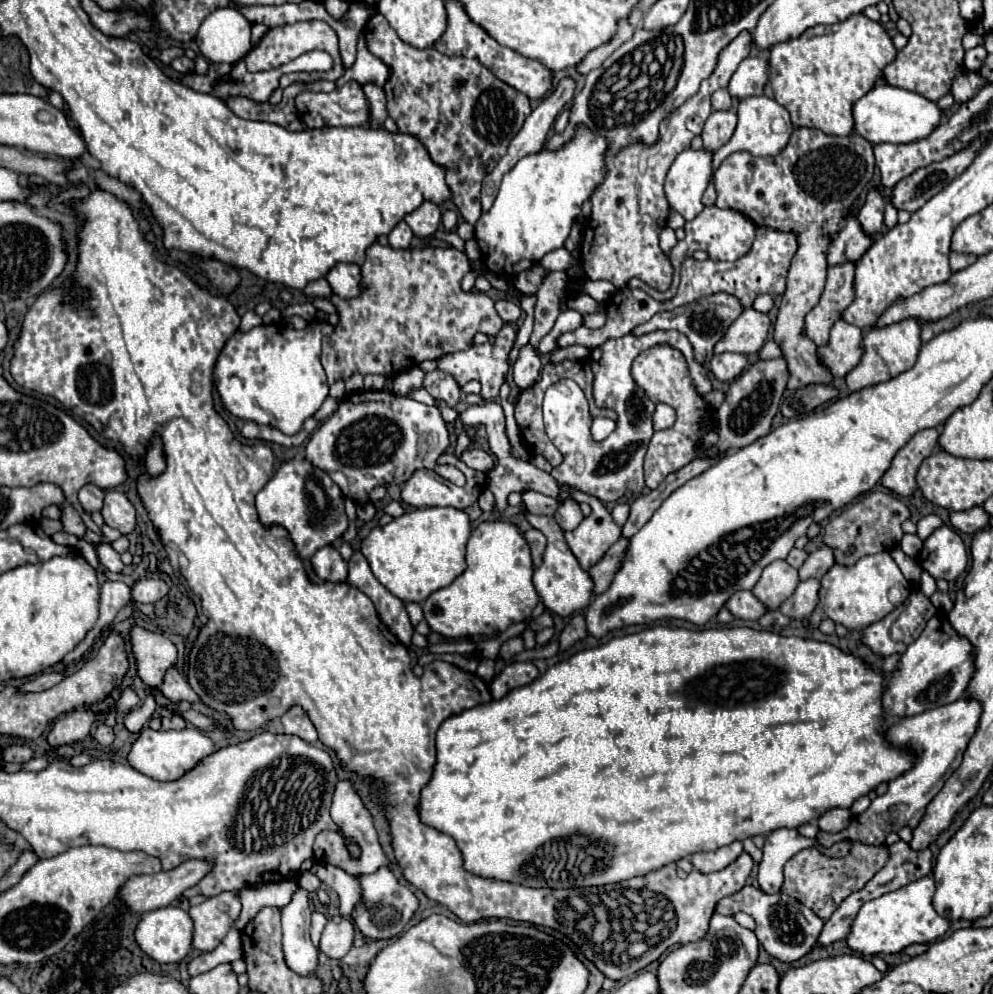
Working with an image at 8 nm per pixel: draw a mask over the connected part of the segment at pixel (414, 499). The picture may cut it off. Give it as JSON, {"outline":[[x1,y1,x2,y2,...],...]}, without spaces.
{"outline":[[445,453,439,457,439,463,449,463,455,465,457,469,463,471,463,475,467,477,465,487,457,487,451,481,439,477,435,471,429,469,417,469,413,471,413,475,405,481,405,485,401,487,401,501,411,505,411,507,455,507,455,509,467,509,469,505,473,505,477,501,477,497,481,495,481,491,485,489,485,473,475,471,471,467,467,467,463,461,459,461,453,453]]}

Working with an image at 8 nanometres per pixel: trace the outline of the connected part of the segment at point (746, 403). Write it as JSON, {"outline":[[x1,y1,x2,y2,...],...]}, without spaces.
{"outline":[[783,357,767,359,767,361,755,361,747,371,743,371,729,387,723,405,717,409,717,429,719,429,719,441,705,451,705,455,715,457,721,451,727,449,741,449,749,443,757,441,761,435,769,433,771,421,779,409,783,391,787,387,789,369,787,361]]}

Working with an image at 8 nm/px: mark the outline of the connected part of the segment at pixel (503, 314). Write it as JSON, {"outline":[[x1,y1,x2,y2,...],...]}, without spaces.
{"outline":[[497,299,495,309,505,323,515,323,521,315,520,306,513,301,505,301,505,299]]}

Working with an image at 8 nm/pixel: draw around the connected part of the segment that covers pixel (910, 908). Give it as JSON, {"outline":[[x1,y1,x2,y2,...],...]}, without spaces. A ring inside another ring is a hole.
{"outline":[[921,877,913,883,903,885,897,891,885,893,877,899,863,903,847,937,849,947,869,957,879,953,893,955,911,943,933,943,949,929,949,921,937,915,937,911,931,905,933,893,935,893,935,881,931,877]]}

